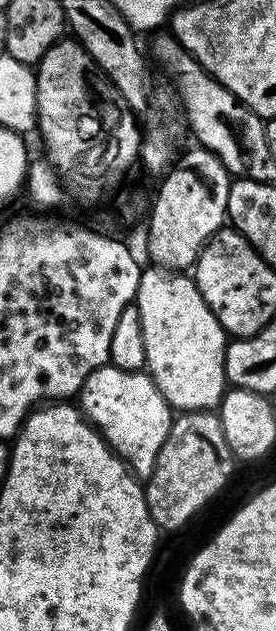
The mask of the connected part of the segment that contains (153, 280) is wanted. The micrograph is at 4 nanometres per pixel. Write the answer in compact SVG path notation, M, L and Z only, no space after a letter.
M145 268L140 274L138 291L134 302L140 322L142 323L142 339L146 343L146 359L150 366L150 376L160 388L160 394L168 400L173 410L186 413L202 413L212 411L224 399L226 382L224 380L224 351L226 334L212 308L204 302L200 288L191 276L180 271Z

